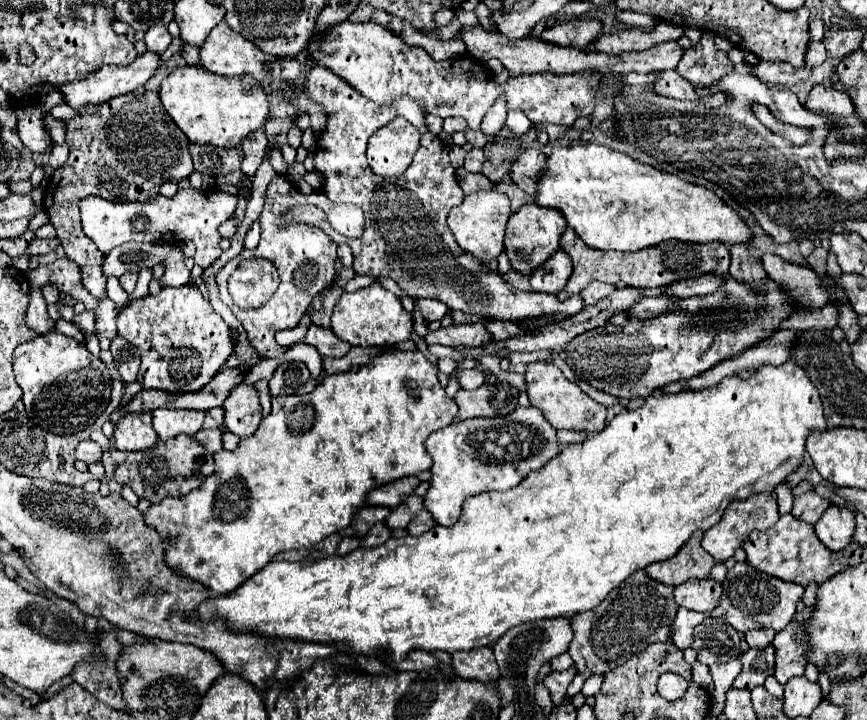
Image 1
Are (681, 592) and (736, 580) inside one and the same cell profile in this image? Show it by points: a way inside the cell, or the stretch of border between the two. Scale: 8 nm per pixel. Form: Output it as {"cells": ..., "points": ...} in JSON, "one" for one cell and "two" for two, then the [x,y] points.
{"cells":"two","points":[[707,613],[713,611],[718,606],[718,603],[722,598],[722,583]]}

